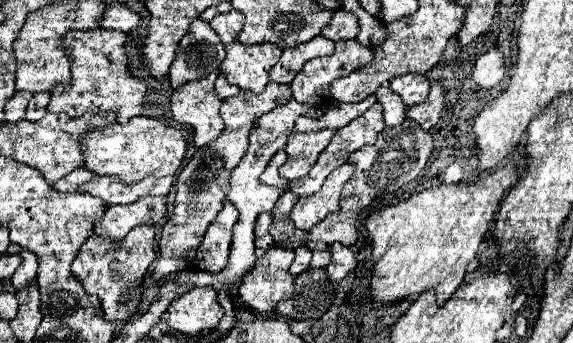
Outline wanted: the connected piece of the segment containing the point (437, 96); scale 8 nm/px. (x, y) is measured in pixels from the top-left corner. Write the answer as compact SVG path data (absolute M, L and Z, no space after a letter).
M432 82L428 100L424 104L420 104L420 106L408 108L406 116L410 120L416 120L422 130L430 130L440 118L442 104L444 104L444 86L442 86L442 82Z

